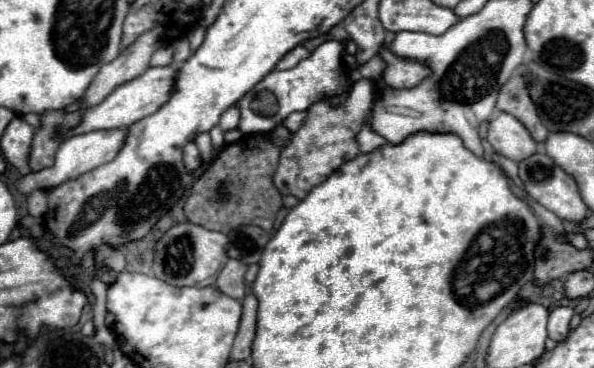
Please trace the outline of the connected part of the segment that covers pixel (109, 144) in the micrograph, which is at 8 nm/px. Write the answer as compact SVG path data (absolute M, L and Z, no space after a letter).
M119 128L119 130L93 130L93 132L83 132L83 134L75 134L71 138L67 138L57 154L55 154L55 164L53 168L47 168L47 170L41 170L41 172L31 172L27 174L25 178L21 178L17 182L17 188L23 192L23 194L29 194L33 190L49 190L49 188L55 188L71 178L77 178L89 170L95 170L99 168L101 164L107 164L111 162L119 150L123 148L125 144L125 138L129 134L129 128Z

